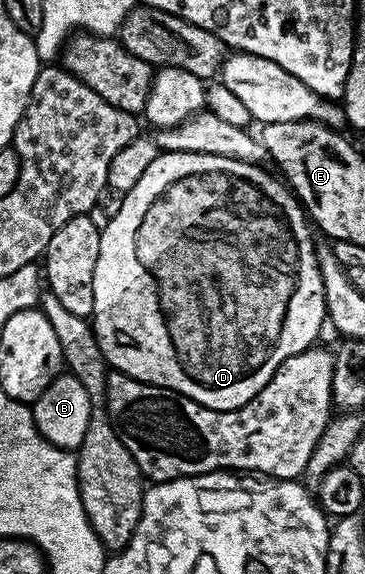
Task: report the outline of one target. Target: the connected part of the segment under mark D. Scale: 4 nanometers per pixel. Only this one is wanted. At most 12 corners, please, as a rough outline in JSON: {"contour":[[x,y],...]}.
{"contour":[[161,151],[101,230],[116,372],[231,411],[326,324],[280,176]]}

